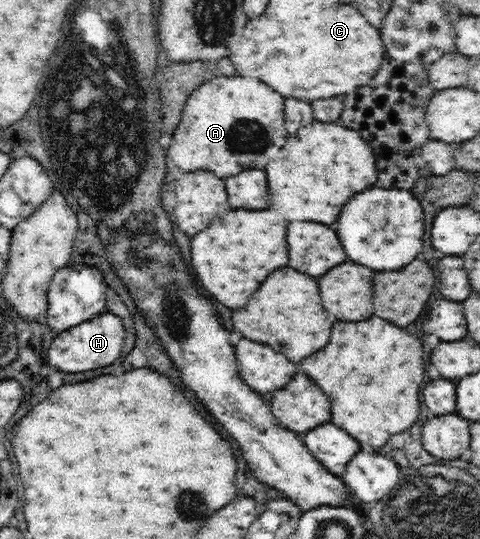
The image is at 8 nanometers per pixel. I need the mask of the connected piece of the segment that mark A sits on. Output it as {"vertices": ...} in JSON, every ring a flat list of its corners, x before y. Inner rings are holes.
{"vertices":[[246,77,206,81,189,95,183,111,182,121,174,130,174,141,166,146,170,147,168,155,182,171,206,169,218,177,228,177,252,167,264,169,270,153,284,147,288,137,284,127,284,97,266,83],[240,103,256,103,256,111,240,109]]}

